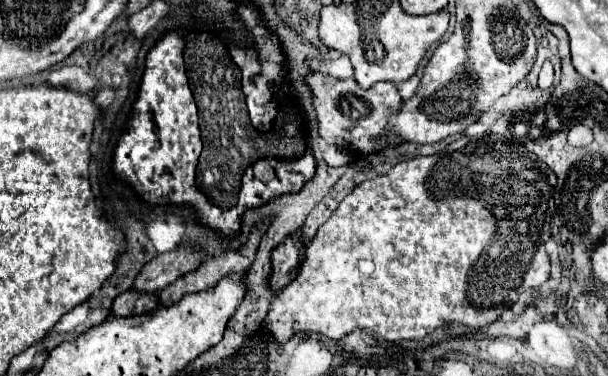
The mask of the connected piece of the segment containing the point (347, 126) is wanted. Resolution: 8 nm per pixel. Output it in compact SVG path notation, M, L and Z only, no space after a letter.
M314 72L308 76L308 84L312 86L314 106L320 120L320 136L326 144L346 148L352 154L368 156L376 150L386 148L388 142L388 118L400 112L402 96L392 82L380 82L368 90L358 86L354 78L336 80Z

